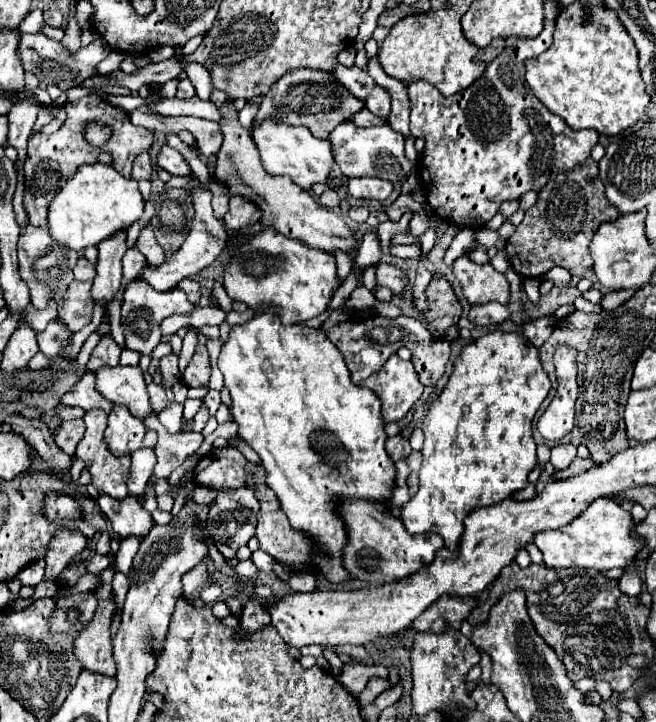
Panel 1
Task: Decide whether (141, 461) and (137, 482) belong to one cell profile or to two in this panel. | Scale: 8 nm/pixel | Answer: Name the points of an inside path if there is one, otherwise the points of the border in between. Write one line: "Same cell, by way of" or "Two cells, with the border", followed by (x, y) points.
Same cell, by way of (137, 472)

